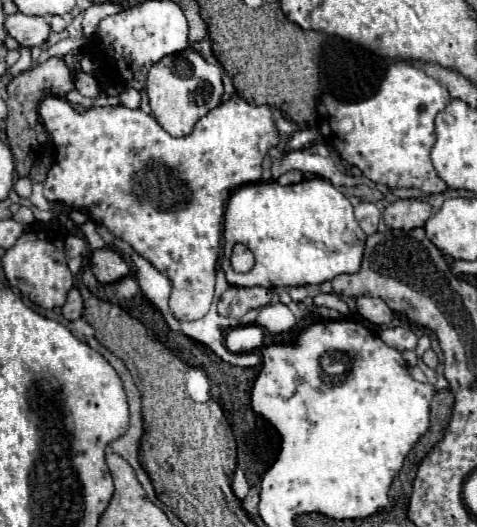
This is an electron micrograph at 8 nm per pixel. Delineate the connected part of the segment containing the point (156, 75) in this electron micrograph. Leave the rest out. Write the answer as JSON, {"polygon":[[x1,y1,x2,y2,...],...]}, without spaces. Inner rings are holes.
{"polygon":[[188,47,180,53,166,55,152,65,146,81,146,93,150,97,152,115,156,117,156,121,170,135,182,137,194,129,198,119,202,119,208,111,222,103,222,71,218,65,210,65,200,53]]}

